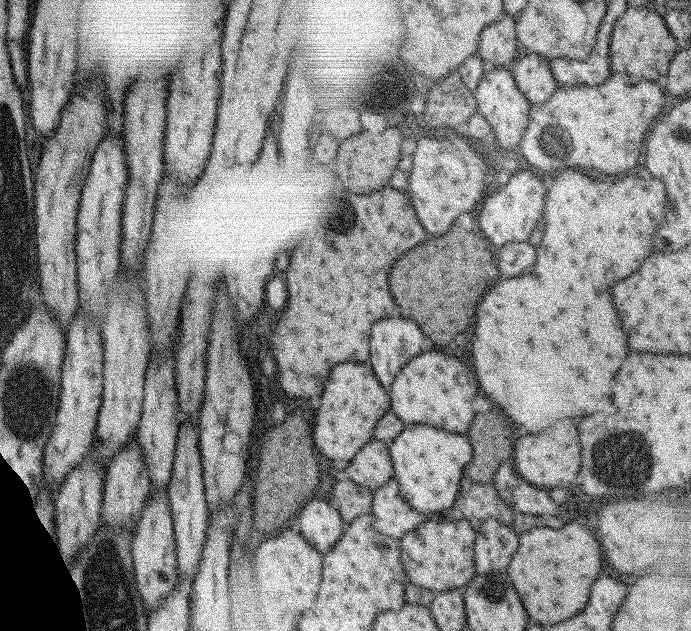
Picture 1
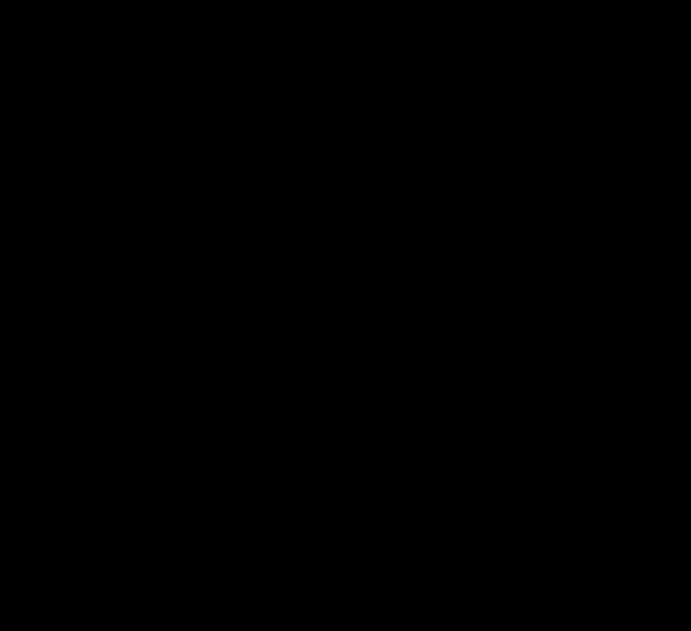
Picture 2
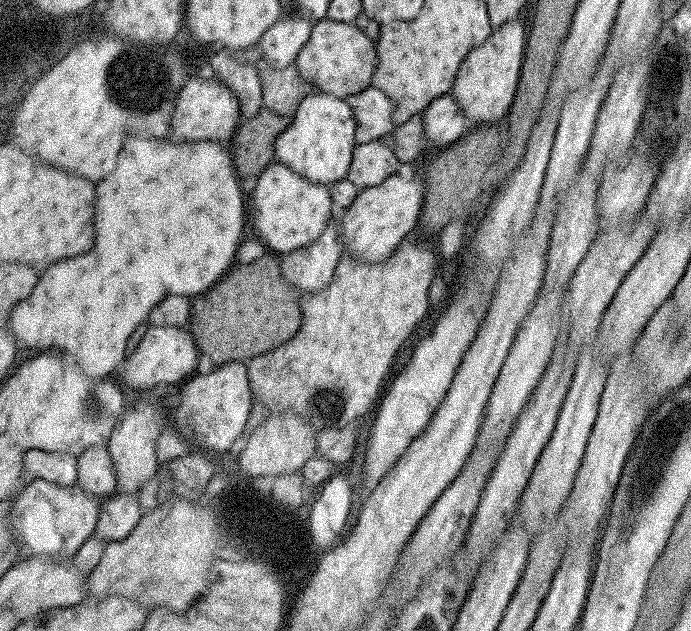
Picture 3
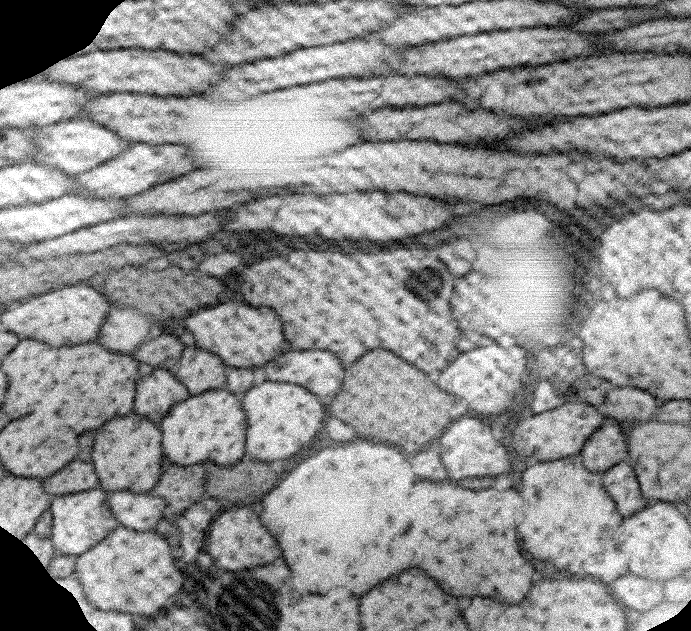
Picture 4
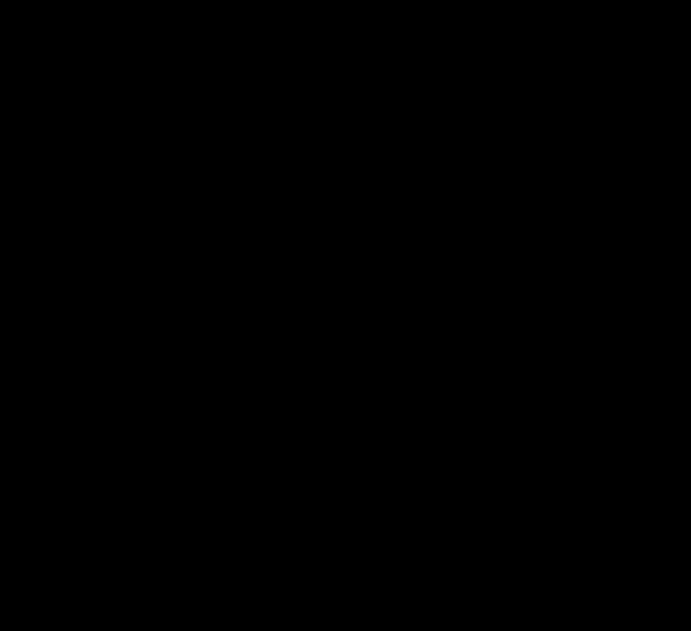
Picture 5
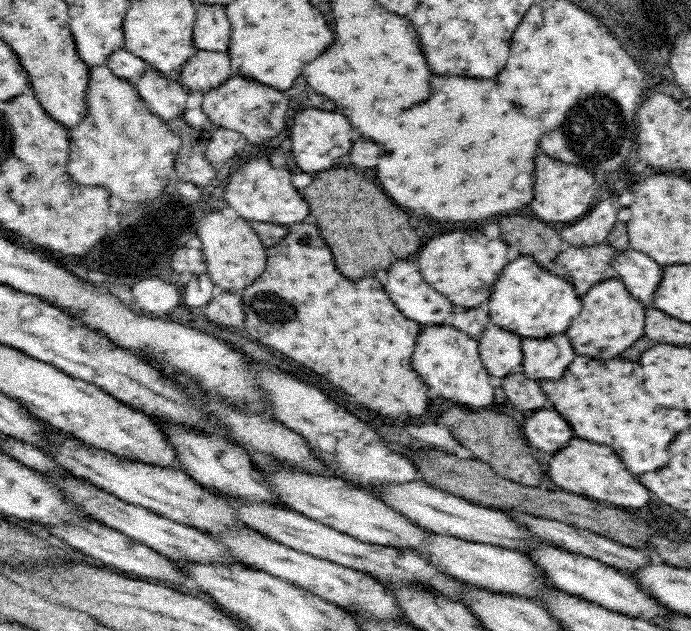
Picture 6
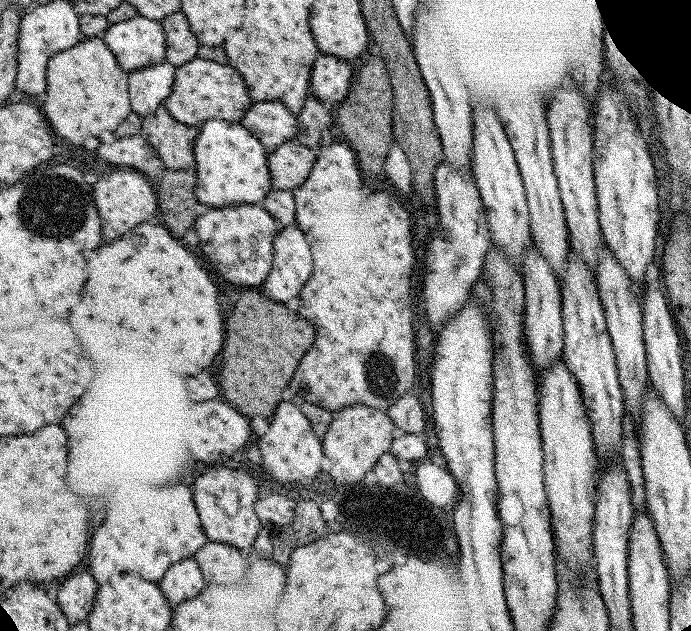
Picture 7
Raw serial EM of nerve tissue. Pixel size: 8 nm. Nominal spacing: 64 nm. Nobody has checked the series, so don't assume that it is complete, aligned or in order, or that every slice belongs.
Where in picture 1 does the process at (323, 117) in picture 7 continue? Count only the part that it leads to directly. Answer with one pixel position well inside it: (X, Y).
(354, 501)

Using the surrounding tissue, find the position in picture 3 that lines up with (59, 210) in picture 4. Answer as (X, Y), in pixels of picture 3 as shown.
(583, 125)

